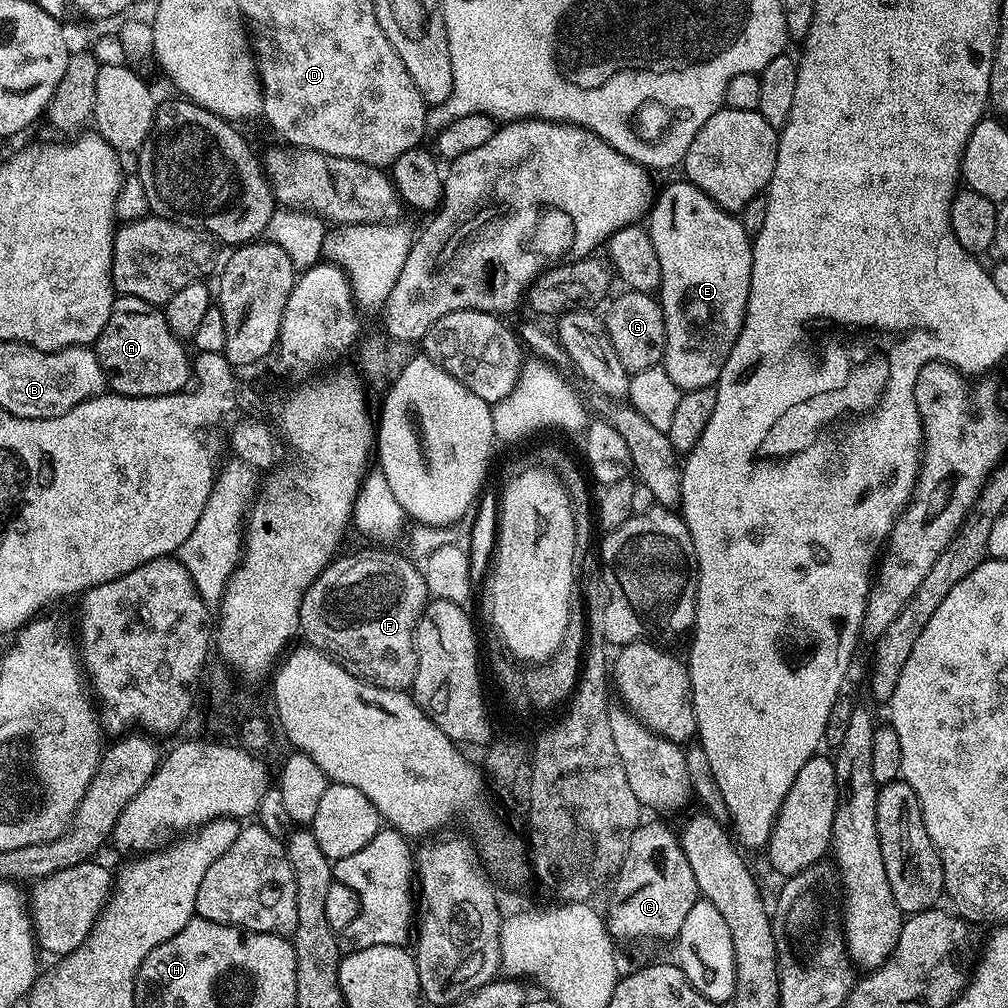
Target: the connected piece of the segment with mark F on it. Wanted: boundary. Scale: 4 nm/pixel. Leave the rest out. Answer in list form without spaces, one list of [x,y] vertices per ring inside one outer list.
[[[383,546],[369,547],[369,552],[357,556],[333,559],[315,582],[306,590],[300,607],[301,637],[305,636],[311,647],[317,648],[338,661],[350,674],[354,674],[376,688],[389,688],[395,692],[411,689],[418,670],[416,653],[416,627],[424,607],[428,605],[428,587],[424,573],[396,550]]]

